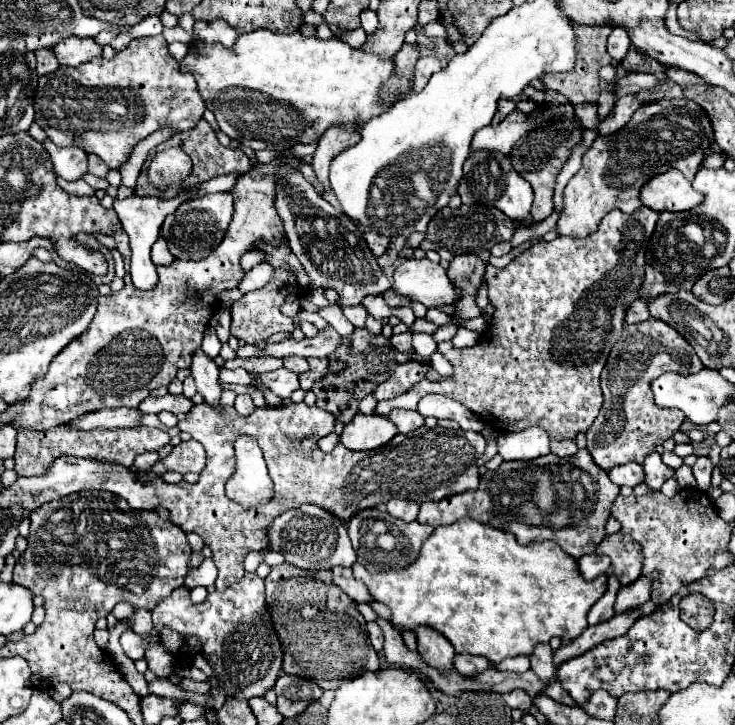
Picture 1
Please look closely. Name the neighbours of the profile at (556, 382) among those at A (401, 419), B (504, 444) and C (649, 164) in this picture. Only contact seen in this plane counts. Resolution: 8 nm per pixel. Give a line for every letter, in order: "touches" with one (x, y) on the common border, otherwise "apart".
A: touches (401, 408)
B: touches (527, 428)
C: touches (599, 222)

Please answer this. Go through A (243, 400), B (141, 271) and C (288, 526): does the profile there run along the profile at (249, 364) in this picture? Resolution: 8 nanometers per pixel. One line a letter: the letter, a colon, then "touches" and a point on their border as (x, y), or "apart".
A: apart
B: apart
C: apart

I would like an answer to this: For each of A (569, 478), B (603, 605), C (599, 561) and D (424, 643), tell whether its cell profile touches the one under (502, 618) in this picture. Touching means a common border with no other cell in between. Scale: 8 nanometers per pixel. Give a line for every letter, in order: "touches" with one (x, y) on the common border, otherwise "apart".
A: touches (513, 535)
B: touches (596, 601)
C: touches (583, 574)
D: touches (439, 633)

